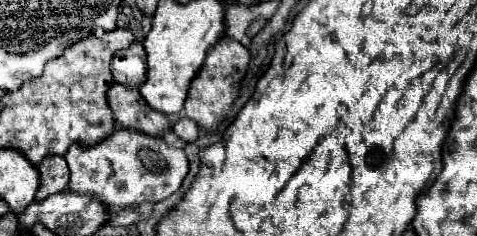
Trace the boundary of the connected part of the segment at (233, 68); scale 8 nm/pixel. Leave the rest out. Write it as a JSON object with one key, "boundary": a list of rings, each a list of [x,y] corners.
{"boundary":[[[223,36],[217,44],[207,50],[207,58],[191,82],[187,100],[185,100],[185,116],[193,118],[207,132],[215,130],[219,122],[229,114],[231,104],[239,96],[239,80],[245,76],[251,54],[249,50],[231,36]]]}

